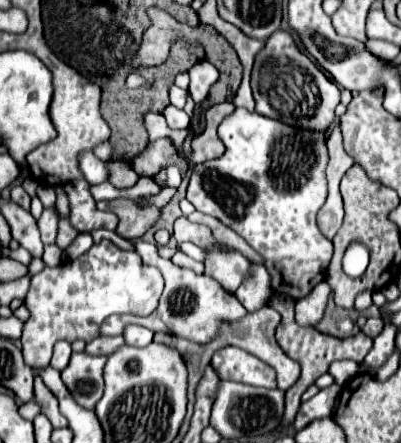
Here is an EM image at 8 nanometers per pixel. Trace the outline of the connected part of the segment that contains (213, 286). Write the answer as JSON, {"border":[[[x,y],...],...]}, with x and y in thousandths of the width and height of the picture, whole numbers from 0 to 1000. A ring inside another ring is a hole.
{"border":[[[347,542],[347,546],[337,546],[337,564],[347,569],[347,578],[357,582],[362,596],[397,605],[397,614],[401,614],[401,623],[406,623],[406,632],[411,632],[411,655],[406,655],[401,673],[397,673],[392,700],[387,700],[382,709],[372,709],[367,718],[337,718],[337,713],[272,713],[267,727],[252,736],[252,754],[257,754],[257,758],[292,758],[292,754],[307,754],[307,740],[312,740],[317,731],[352,731],[352,736],[367,736],[367,740],[377,740],[377,745],[387,745],[387,749],[401,749],[401,745],[411,749],[411,745],[421,745],[421,736],[471,736],[471,745],[451,745],[451,749],[411,749],[411,754],[451,758],[451,763],[466,763],[466,767],[491,772],[491,777],[521,777],[521,772],[531,772],[531,767],[541,763],[546,731],[561,731],[561,727],[591,727],[591,722],[601,722],[601,718],[616,709],[616,700],[596,686],[596,677],[591,677],[586,668],[576,668],[571,659],[561,659],[531,628],[521,628],[521,623],[481,623],[481,609],[436,600],[426,587],[401,582],[401,578],[392,573],[387,551],[372,551],[372,546],[352,546],[352,542]]]}

